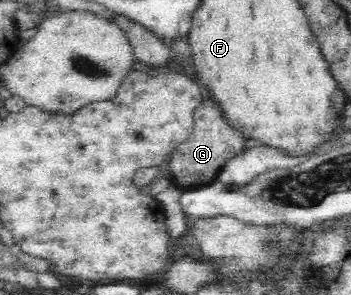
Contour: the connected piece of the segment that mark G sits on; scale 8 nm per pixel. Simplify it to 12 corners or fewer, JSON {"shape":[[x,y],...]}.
{"shape":[[210,99],[194,111],[194,133],[171,152],[182,191],[217,180],[246,137]]}

